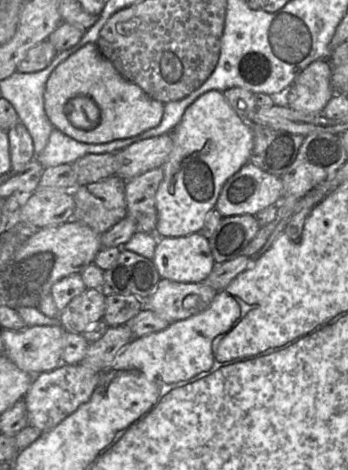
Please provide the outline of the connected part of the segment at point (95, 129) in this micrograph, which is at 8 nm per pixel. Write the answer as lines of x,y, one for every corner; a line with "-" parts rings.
97,43
85,44
54,69
45,86
44,108
55,129
87,144
104,144
137,136
158,126
164,113
164,103
151,98
137,84
122,76
102,55

